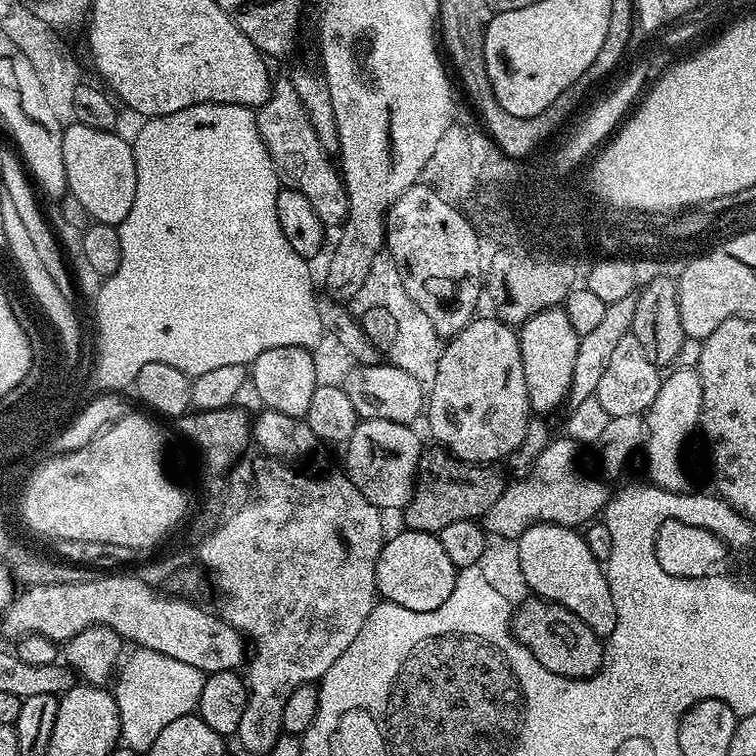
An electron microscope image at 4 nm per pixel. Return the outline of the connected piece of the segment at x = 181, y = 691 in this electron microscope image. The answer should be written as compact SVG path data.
M133 647L131 651L119 665L114 680L114 695L120 715L120 740L123 747L144 754L154 738L158 738L158 734L162 734L162 730L166 730L174 718L197 711L205 673L189 666L187 662L166 658L166 654L158 654L154 650Z

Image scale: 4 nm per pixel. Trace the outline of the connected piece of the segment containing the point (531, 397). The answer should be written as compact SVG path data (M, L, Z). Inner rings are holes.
M563 307L547 308L534 314L526 323L519 325L522 374L526 378L528 407L533 413L552 412L568 396L570 378L574 374L574 358L578 354L581 333L570 326Z

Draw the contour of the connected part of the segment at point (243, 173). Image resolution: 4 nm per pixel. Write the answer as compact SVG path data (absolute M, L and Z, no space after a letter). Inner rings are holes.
M195 104L194 106L186 106L186 110L178 110L169 116L153 116L145 119L141 124L144 125L137 130L136 140L133 139L131 141L134 162L136 163L134 206L130 206L130 214L126 214L126 218L118 226L120 245L122 246L122 262L118 262L118 270L114 270L114 274L101 283L104 285L101 286L100 293L96 296L96 328L100 331L100 357L96 360L96 384L100 387L100 390L103 390L105 393L120 394L124 392L123 388L131 389L136 383L138 370L142 370L142 366L146 366L150 362L166 362L166 366L174 366L174 370L182 370L191 378L198 374L206 374L210 370L215 370L221 366L234 366L235 364L251 365L252 361L258 358L258 354L262 354L266 350L274 350L274 346L298 346L299 348L313 349L321 337L316 333L316 324L322 324L317 308L318 296L316 296L315 290L312 289L312 272L308 269L309 261L305 257L294 254L294 249L290 247L290 242L286 242L286 238L282 234L282 226L278 226L276 203L278 202L278 194L282 185L280 179L276 177L270 154L258 134L255 111L250 108L244 108L241 104Z

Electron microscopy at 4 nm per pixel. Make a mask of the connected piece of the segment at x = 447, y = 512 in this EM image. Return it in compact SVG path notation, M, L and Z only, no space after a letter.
M432 446L425 451L420 458L420 467L416 473L416 487L412 489L412 497L407 506L402 509L404 516L403 527L414 532L431 532L438 534L450 522L462 522L463 520L479 521L498 502L498 498L504 493L505 481L500 481L500 476L488 466L470 464L466 460L459 460L451 452L440 446Z

